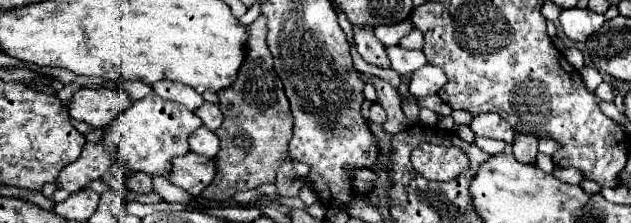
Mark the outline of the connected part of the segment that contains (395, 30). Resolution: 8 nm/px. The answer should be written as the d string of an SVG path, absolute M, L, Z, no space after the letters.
M411 19L409 21L403 21L403 25L387 25L387 27L379 27L375 29L375 37L385 45L385 47L391 47L391 45L399 45L399 39L409 33L413 29L411 25Z

